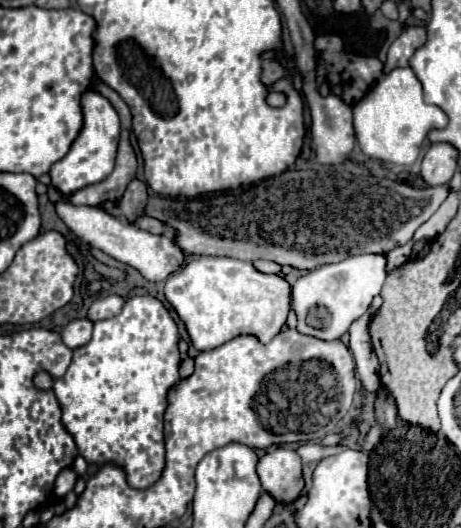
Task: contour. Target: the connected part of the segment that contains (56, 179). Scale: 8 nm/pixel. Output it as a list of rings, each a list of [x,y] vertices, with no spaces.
[[[87,90],[81,96],[81,112],[83,112],[83,128],[75,142],[71,144],[71,150],[51,166],[51,186],[65,196],[71,196],[73,192],[103,182],[115,166],[117,156],[117,144],[119,144],[119,116],[115,108],[109,104],[105,96],[101,96],[95,90]]]

